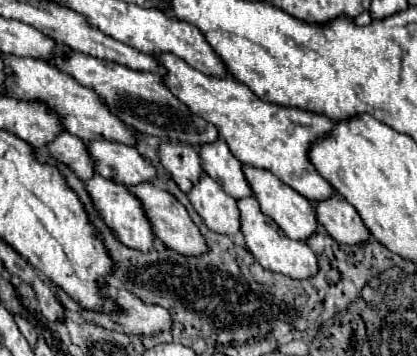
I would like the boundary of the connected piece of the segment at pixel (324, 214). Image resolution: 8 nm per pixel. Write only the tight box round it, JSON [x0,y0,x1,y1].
[315,195,371,245]

